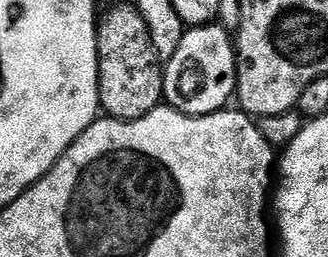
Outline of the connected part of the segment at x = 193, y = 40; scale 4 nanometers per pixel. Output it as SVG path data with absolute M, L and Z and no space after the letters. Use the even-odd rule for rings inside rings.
M211 22L188 27L182 45L172 56L166 57L163 87L168 93L180 92L187 100L208 100L211 103L208 105L219 106L230 101L227 99L237 88L237 44L232 33L230 36L221 25L207 23Z

